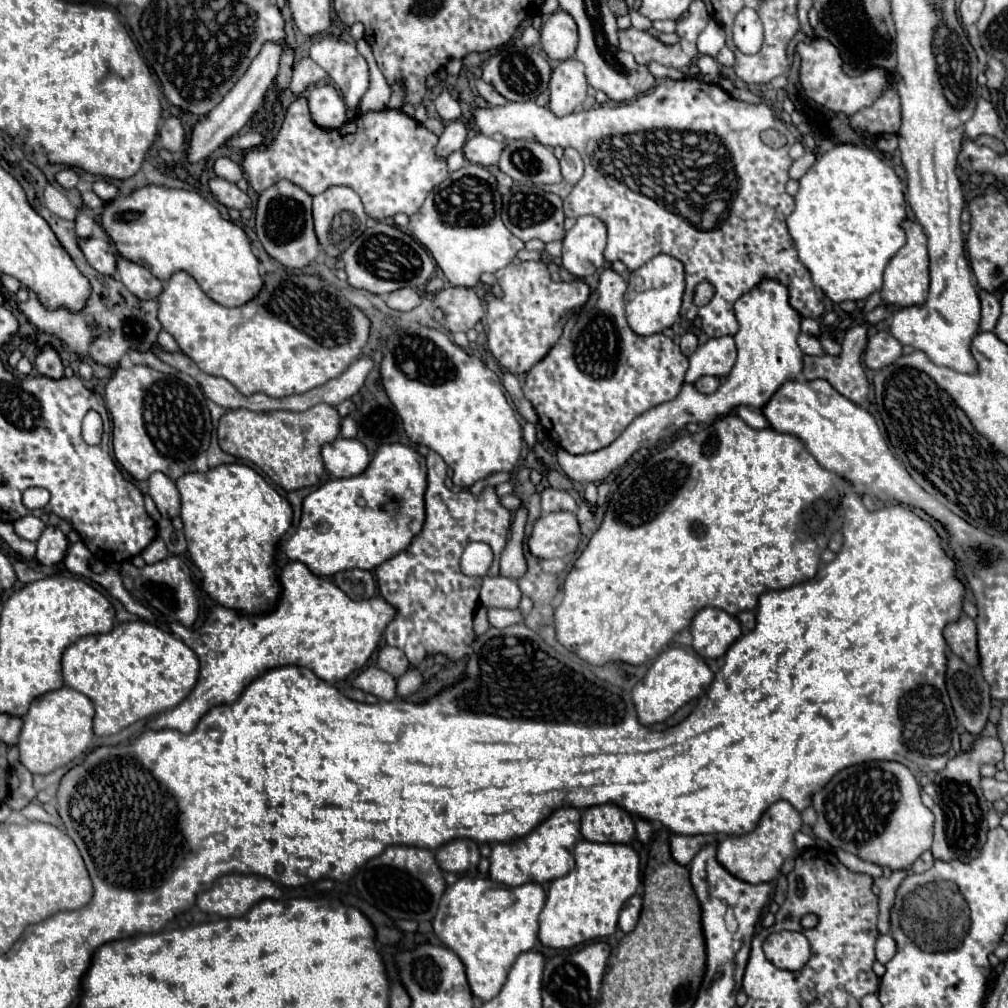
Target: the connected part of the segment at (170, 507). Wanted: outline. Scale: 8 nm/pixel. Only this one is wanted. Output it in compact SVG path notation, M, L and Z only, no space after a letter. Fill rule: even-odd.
M160 471L148 477L148 493L164 517L174 517L180 513L180 493L176 483Z

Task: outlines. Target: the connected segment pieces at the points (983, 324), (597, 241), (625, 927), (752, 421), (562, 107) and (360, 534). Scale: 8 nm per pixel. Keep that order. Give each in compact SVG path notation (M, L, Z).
M978 291L980 303L982 303L982 319L980 319L980 329L982 331L994 331L994 325L1000 317L1000 301L994 297L990 291Z
M594 215L576 219L576 225L564 237L562 267L578 277L588 277L604 265L606 225Z
M634 895L632 899L628 899L624 903L624 907L620 911L620 921L618 921L618 925L624 933L630 933L636 927L638 919L640 919L640 911L642 911L642 897L640 895Z
M740 405L740 407L734 409L734 413L736 413L740 419L744 419L752 429L764 429L764 427L768 427L768 421L764 419L764 415L762 415L758 409Z
M576 59L562 61L554 71L550 79L550 111L558 113L558 117L574 113L578 105L586 99L586 77L584 77L584 65Z
M384 443L376 449L370 465L366 467L366 471L362 475L356 475L356 477L348 477L348 479L330 479L328 483L324 483L322 487L318 487L316 491L312 491L306 499L304 499L304 511L302 511L302 521L300 521L300 527L298 531L288 539L286 545L280 545L280 549L292 559L292 561L302 561L304 565L308 565L308 569L316 575L324 575L324 577L330 577L338 571L344 571L344 569L376 569L380 563L384 563L386 559L394 557L396 553L404 551L408 547L408 543L412 541L412 537L422 529L424 525L424 491L426 491L426 463L422 465L422 455L408 447L408 445L402 445L402 443Z

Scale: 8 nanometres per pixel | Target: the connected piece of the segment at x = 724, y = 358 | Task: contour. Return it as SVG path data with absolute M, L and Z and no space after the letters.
M730 335L708 339L698 345L690 355L690 367L686 371L686 383L694 383L702 375L724 377L730 373L736 361L736 345Z

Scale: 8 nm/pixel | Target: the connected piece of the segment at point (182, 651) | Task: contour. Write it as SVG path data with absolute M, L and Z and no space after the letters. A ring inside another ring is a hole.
M128 621L118 623L108 633L88 635L72 643L62 657L62 675L64 685L104 707L120 727L128 727L138 719L174 709L196 685L198 657L171 632L146 621Z

